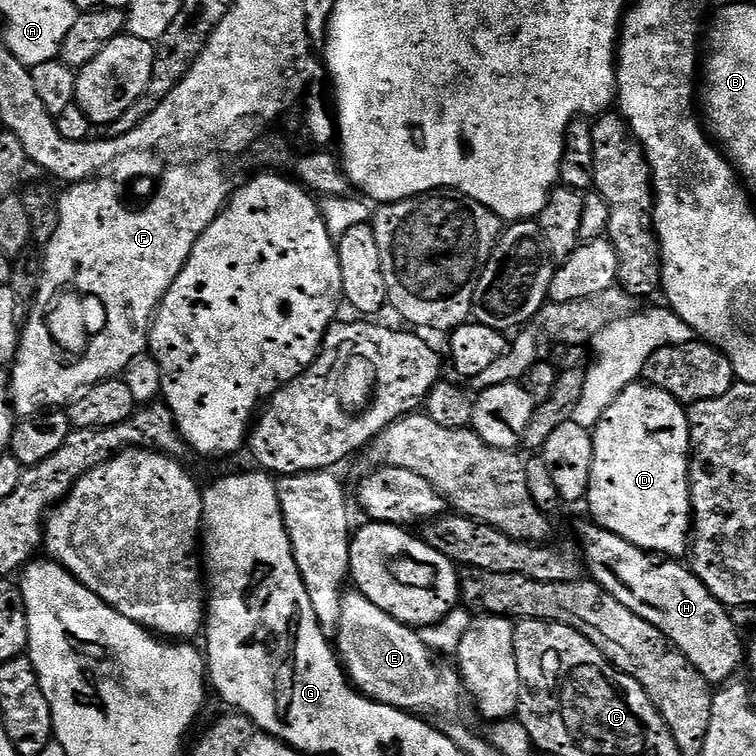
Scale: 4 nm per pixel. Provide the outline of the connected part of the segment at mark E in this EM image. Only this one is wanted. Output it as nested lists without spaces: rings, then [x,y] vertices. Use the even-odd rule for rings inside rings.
[[[359,590],[349,591],[345,595],[338,635],[338,648],[351,683],[369,700],[376,700],[379,704],[391,708],[402,708],[413,714],[428,714],[424,712],[454,711],[460,704],[460,695],[465,695],[466,689],[459,671],[455,667],[440,669],[436,665],[437,657],[432,649],[426,646],[426,642],[422,642],[415,627],[395,620],[393,616],[386,614],[386,610],[378,610],[378,606],[374,606],[374,602],[370,602],[370,598]]]

